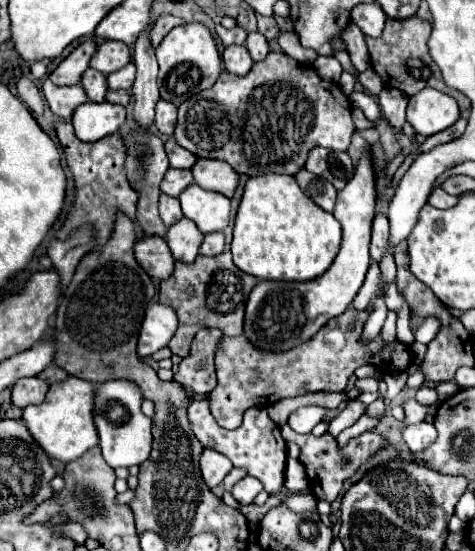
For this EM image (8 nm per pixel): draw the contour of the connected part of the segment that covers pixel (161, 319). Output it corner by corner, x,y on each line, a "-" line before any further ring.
152,303
146,309
142,329
138,335
138,355
146,357
166,347
176,333
178,317
176,311
164,303

